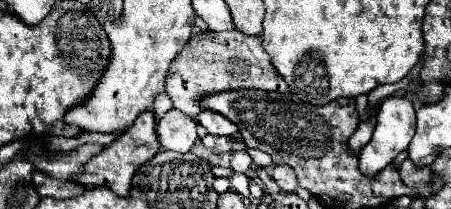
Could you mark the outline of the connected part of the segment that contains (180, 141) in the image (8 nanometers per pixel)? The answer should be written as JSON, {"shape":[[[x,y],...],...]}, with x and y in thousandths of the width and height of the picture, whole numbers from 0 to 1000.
{"shape":[[[370,531],[348,598],[348,646],[361,713],[419,732],[428,684],[437,675],[437,579],[401,531]]]}

